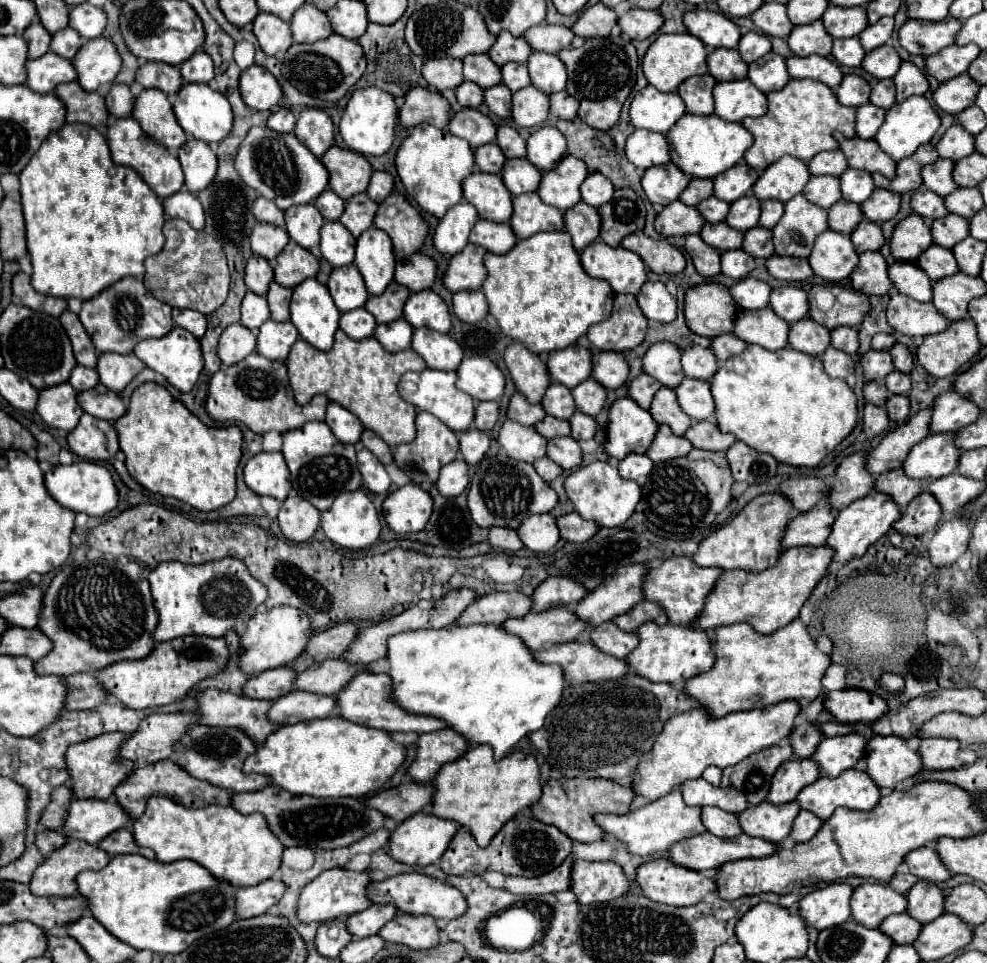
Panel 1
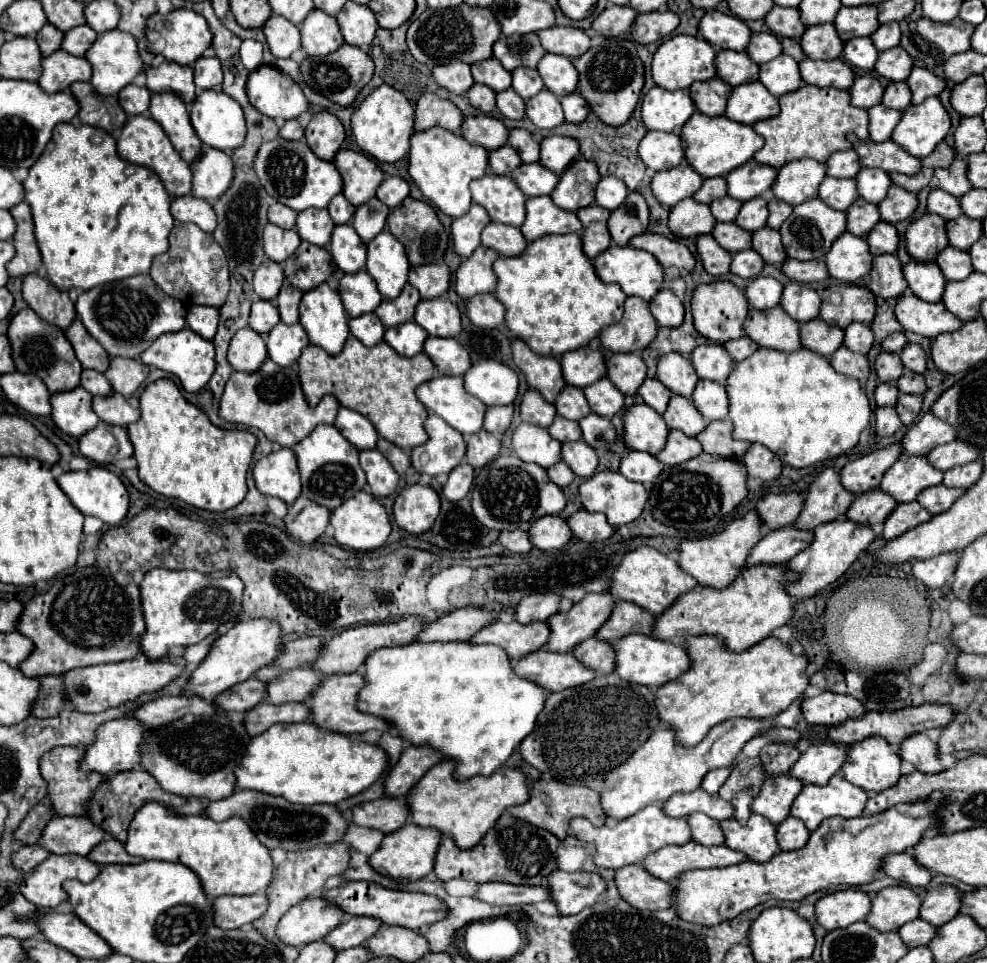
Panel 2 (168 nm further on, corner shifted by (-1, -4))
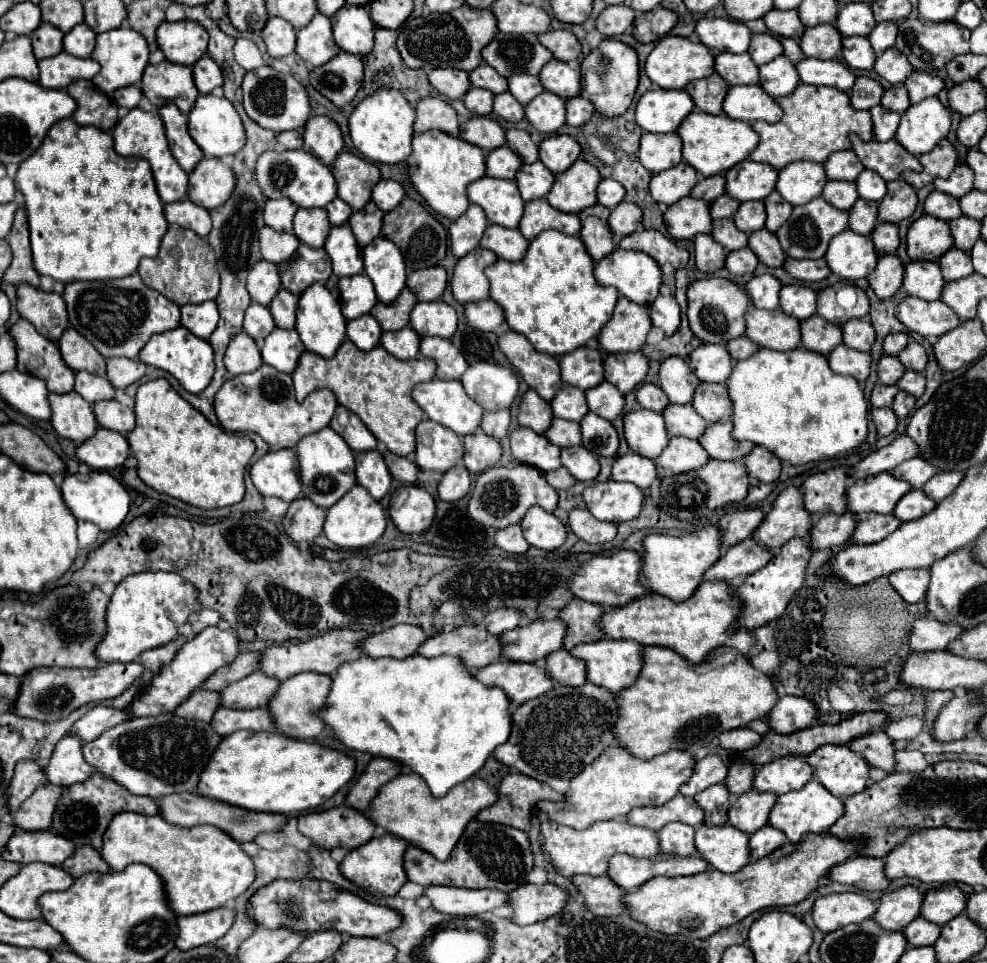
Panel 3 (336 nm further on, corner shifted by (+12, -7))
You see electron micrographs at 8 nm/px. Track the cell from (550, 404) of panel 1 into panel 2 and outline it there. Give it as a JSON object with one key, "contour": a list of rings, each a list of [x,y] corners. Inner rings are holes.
{"contour":[[[564,386],[562,392],[558,394],[554,406],[556,406],[558,416],[562,416],[566,420],[580,420],[590,412],[584,392],[574,386]]]}

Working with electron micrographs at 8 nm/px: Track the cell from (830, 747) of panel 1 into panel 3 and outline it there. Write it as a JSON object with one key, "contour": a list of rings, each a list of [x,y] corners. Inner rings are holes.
{"contour":[[[787,755],[763,765],[753,779],[753,789],[759,793],[783,795],[801,789],[813,777],[811,767],[801,755]]]}

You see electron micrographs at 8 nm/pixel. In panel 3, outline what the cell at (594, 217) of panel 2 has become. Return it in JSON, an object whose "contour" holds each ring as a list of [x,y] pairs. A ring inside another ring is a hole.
{"contour":[[[593,205],[589,209],[583,209],[579,213],[579,219],[583,223],[583,229],[581,229],[581,239],[589,251],[589,255],[595,259],[595,261],[601,261],[601,257],[607,257],[613,249],[615,249],[615,243],[613,243],[613,233],[611,229],[607,227],[607,219],[609,219],[609,209],[603,207],[603,205]]]}

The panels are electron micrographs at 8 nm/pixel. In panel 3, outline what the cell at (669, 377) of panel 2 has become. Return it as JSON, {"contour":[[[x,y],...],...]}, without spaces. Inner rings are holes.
{"contour":[[[667,357],[659,369],[659,387],[675,405],[687,405],[685,401],[691,401],[699,383],[701,381],[681,357]]]}

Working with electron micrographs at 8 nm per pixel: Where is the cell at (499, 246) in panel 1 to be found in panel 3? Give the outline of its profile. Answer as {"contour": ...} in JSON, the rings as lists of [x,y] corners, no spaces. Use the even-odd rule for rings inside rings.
{"contour":[[[489,225],[481,239],[481,247],[491,249],[501,259],[519,261],[523,259],[523,253],[527,251],[529,241],[519,233],[519,229],[503,229],[499,225]]]}

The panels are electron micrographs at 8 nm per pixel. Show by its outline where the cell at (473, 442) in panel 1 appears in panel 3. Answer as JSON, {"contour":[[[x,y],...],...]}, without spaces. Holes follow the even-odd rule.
{"contour":[[[481,429],[465,437],[465,455],[463,463],[471,473],[483,473],[485,469],[491,469],[501,459],[503,449],[495,437],[487,437]]]}

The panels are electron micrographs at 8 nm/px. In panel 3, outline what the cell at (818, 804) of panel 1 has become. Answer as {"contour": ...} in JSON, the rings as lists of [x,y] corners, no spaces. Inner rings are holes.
{"contour":[[[811,779],[801,791],[791,791],[783,797],[777,797],[769,815],[769,823],[771,827],[783,831],[789,843],[797,843],[805,833],[825,833],[841,815],[843,801],[833,797],[823,785],[819,785],[819,781]]]}

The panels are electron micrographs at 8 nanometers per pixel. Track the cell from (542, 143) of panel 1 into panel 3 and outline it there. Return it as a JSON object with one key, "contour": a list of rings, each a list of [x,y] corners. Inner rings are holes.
{"contour":[[[553,135],[543,139],[539,145],[539,157],[541,161],[557,175],[567,171],[579,157],[581,157],[581,145],[571,135]]]}

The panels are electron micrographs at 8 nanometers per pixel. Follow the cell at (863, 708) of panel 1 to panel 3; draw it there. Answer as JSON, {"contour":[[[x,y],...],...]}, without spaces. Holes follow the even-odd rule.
{"contour":[[[785,695],[785,697],[777,699],[775,707],[771,709],[771,713],[765,719],[767,719],[771,731],[787,735],[787,733],[805,729],[811,723],[815,723],[817,715],[819,715],[819,711],[811,701],[807,701],[803,697]]]}

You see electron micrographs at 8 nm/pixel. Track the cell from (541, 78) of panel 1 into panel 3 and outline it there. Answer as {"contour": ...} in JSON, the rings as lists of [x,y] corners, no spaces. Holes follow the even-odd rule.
{"contour":[[[551,59],[539,77],[545,91],[551,91],[563,99],[571,99],[581,93],[581,71],[559,59]]]}

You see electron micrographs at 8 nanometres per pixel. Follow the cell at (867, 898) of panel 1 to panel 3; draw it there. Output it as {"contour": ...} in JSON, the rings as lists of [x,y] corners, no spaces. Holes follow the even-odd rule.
{"contour":[[[905,885],[897,891],[885,893],[879,899],[877,913],[873,919],[887,931],[901,931],[905,929],[907,923],[919,917],[921,903],[923,903],[923,893],[913,885]]]}

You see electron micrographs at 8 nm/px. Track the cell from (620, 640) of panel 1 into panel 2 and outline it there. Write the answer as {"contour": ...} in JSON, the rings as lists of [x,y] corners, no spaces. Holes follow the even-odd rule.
{"contour":[[[596,636],[580,642],[574,648],[576,658],[580,658],[580,662],[584,662],[584,666],[594,668],[600,674],[610,674],[616,670],[614,662],[616,662],[616,654],[612,654],[612,646],[610,642],[604,642]]]}

